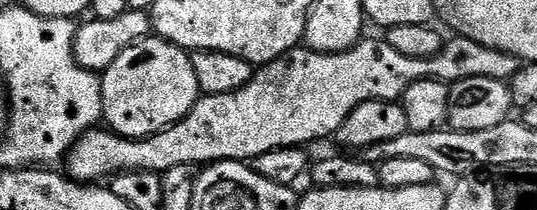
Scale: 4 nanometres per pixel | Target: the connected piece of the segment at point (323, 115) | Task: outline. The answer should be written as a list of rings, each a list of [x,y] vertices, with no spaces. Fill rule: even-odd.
[[[466,36],[446,39],[440,54],[430,60],[407,58],[407,54],[399,54],[384,39],[369,39],[362,39],[351,50],[334,56],[298,46],[280,60],[258,67],[252,82],[238,92],[202,95],[178,124],[144,140],[130,140],[112,130],[84,132],[67,153],[68,175],[78,182],[101,182],[104,176],[112,178],[118,172],[160,174],[171,170],[171,166],[184,164],[208,166],[218,160],[252,162],[259,154],[267,154],[267,150],[309,146],[320,136],[332,137],[355,106],[368,100],[400,101],[407,86],[417,80],[436,78],[456,82],[478,76],[508,82],[519,67],[517,57],[471,42]]]

